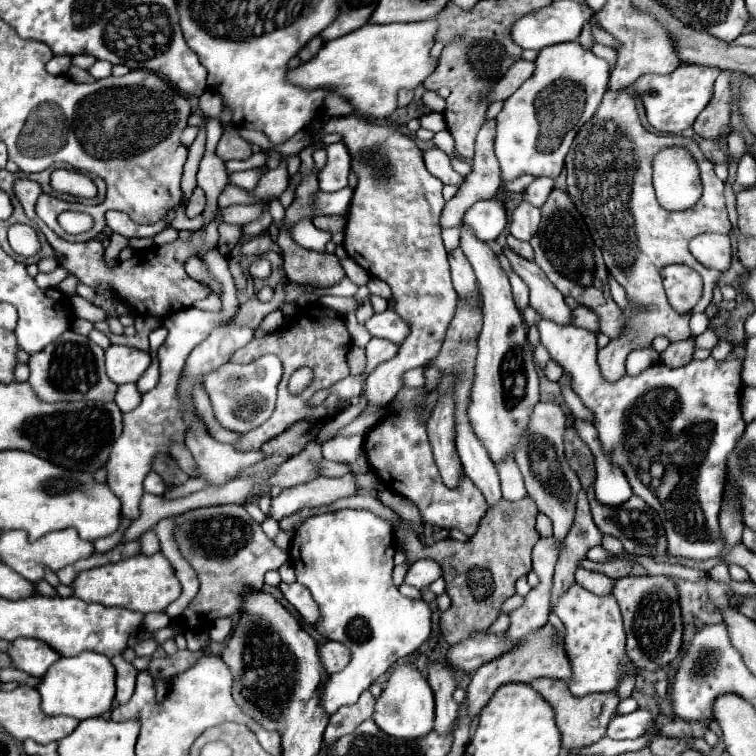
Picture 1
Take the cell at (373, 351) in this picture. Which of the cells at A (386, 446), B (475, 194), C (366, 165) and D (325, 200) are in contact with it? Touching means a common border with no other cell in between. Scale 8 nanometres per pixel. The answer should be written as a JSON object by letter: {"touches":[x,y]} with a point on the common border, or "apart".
{"A":"apart","B":"apart","C":{"touches":[388,359]},"D":"apart"}

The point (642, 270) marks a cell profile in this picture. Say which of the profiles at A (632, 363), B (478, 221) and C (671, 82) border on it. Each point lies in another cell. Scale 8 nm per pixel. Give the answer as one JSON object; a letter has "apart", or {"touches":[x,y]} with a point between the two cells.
{"A":{"touches":[629,353]},"B":"apart","C":{"touches":[665,134]}}

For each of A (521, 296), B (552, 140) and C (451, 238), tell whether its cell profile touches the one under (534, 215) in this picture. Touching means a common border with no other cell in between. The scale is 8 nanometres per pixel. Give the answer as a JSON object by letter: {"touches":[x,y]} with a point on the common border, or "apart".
{"A":"apart","B":"apart","C":"apart"}

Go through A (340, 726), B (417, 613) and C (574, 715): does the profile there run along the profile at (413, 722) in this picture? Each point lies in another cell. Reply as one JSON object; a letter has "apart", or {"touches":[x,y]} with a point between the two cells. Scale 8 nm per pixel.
{"A":{"touches":[373,709]},"B":{"touches":[394,665]},"C":"apart"}

